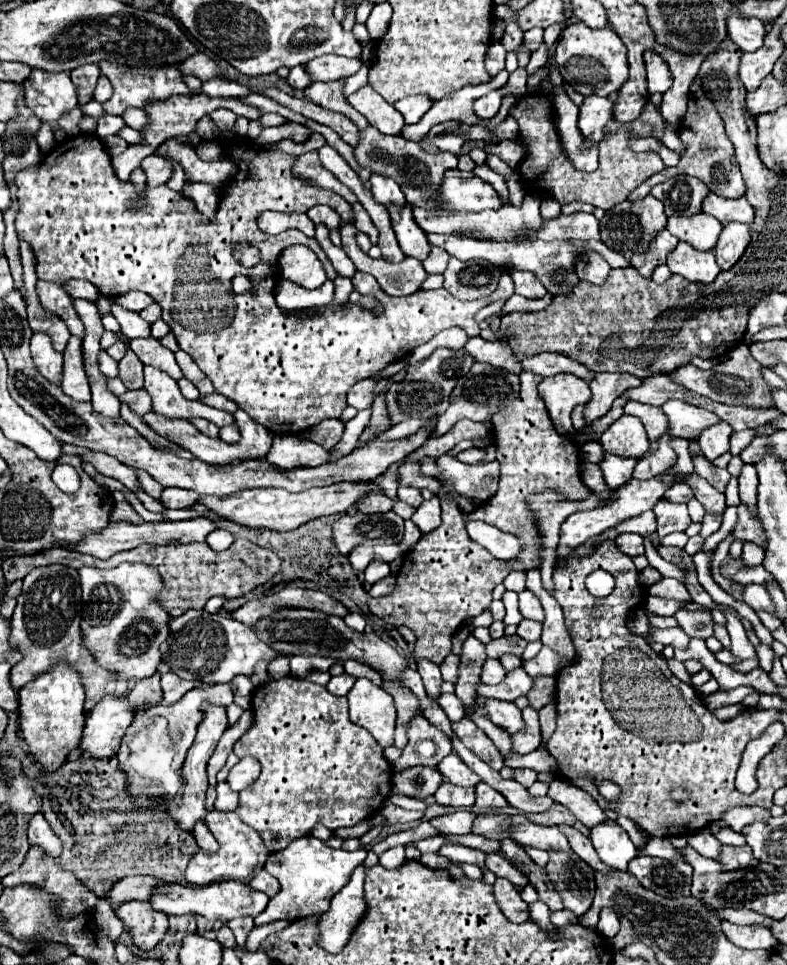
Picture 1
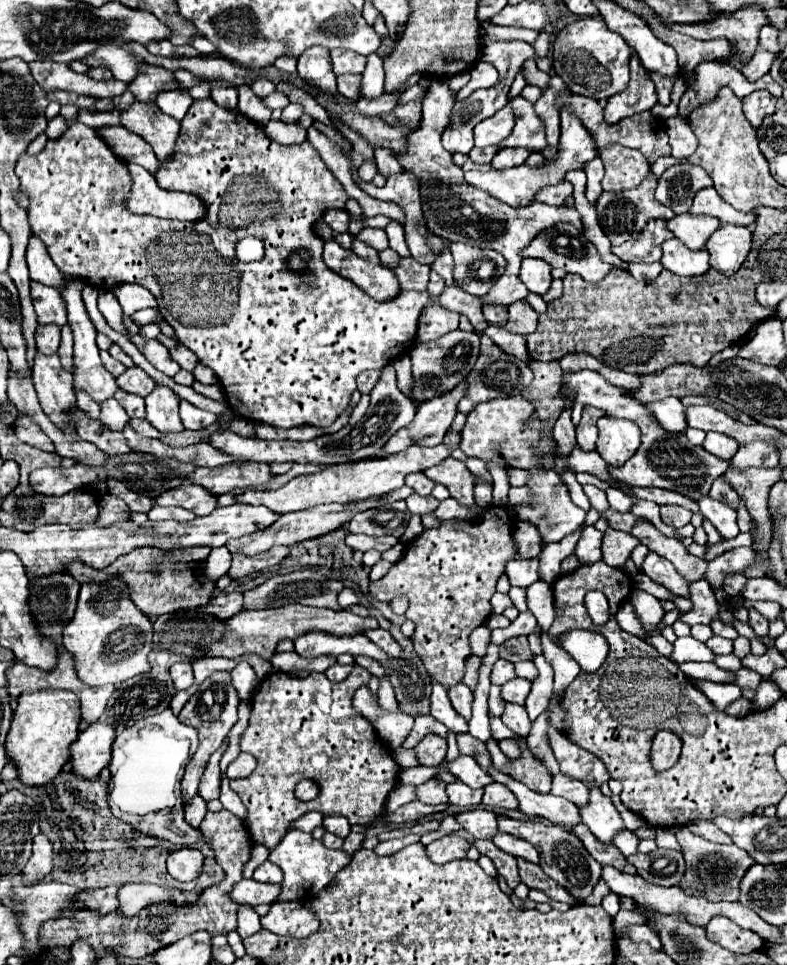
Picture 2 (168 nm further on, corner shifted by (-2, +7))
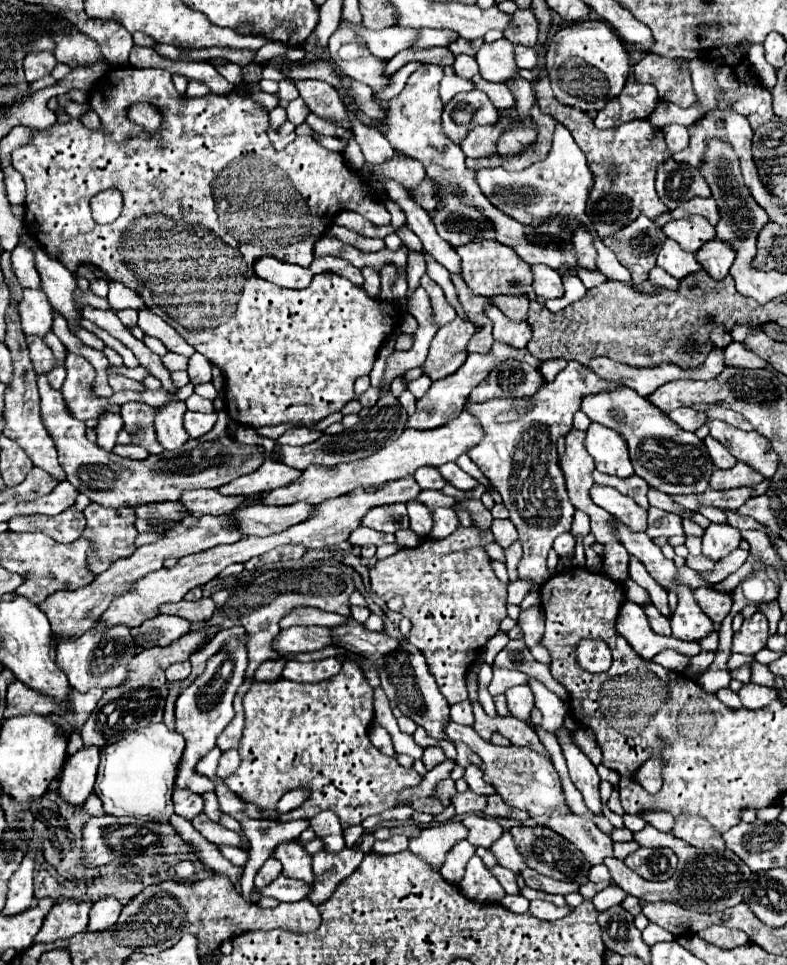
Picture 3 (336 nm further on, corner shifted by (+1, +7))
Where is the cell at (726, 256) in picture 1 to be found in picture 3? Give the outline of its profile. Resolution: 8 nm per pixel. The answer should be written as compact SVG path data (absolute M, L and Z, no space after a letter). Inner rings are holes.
M710 239L708 243L704 243L704 247L700 247L700 251L696 253L696 259L712 279L720 281L728 275L736 259L736 251L732 249L732 245L720 239Z

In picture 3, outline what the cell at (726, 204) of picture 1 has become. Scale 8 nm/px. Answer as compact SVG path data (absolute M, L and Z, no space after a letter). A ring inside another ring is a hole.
M694 197L686 203L682 203L682 207L676 207L674 211L662 215L656 219L658 227L662 227L664 223L672 221L672 219L682 219L682 217L690 217L690 215L702 215L706 217L712 225L716 225L720 221L720 213L718 213L718 203L714 197Z

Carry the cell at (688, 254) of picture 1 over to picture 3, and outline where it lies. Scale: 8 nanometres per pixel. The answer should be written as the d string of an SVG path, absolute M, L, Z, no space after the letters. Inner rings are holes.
M666 239L660 247L660 253L658 253L658 261L656 261L658 267L662 267L666 273L670 273L672 277L676 279L682 279L690 273L696 273L700 267L700 263L696 261L696 257L692 253L686 253L680 249L680 245L672 239Z

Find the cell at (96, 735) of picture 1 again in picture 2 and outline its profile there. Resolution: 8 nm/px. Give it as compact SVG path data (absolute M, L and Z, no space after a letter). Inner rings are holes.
M105 721L91 723L85 731L81 731L71 747L73 773L87 781L95 779L109 765L113 739L115 729Z

